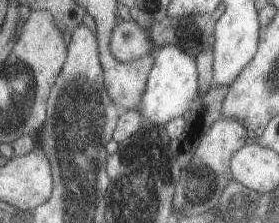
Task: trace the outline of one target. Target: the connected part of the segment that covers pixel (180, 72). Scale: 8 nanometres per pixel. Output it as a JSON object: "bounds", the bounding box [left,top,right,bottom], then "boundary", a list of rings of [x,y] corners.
{"bounds":[142,45,200,125],"boundary":[[[166,45],[156,51],[154,67],[150,69],[148,75],[148,85],[142,97],[142,115],[146,117],[148,125],[166,125],[170,119],[186,117],[190,111],[192,101],[200,93],[200,83],[198,83],[198,63],[192,53],[186,53],[178,45]]]}

